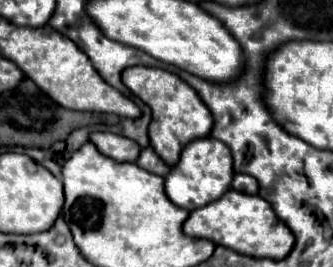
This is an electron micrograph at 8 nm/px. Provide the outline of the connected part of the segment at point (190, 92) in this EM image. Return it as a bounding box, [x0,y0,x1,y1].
[121,66,211,164]

